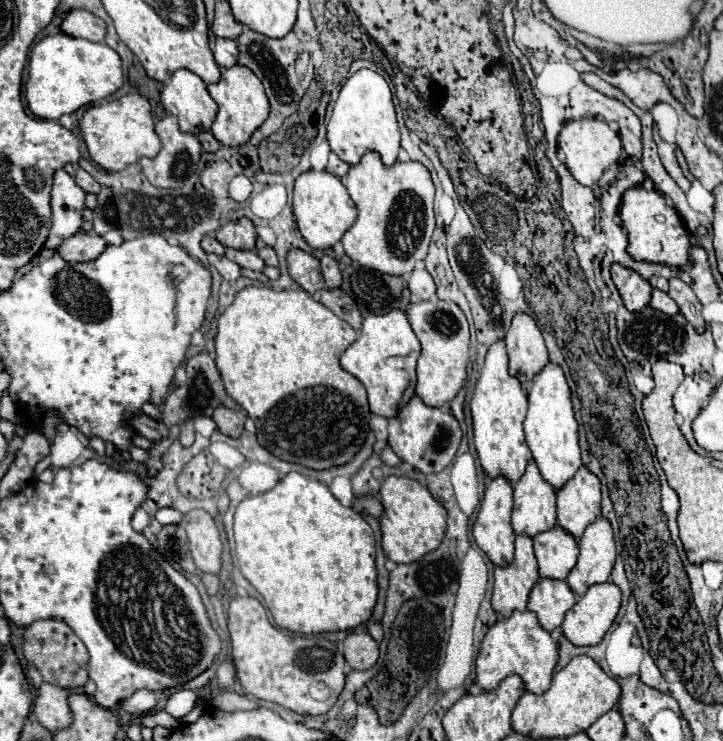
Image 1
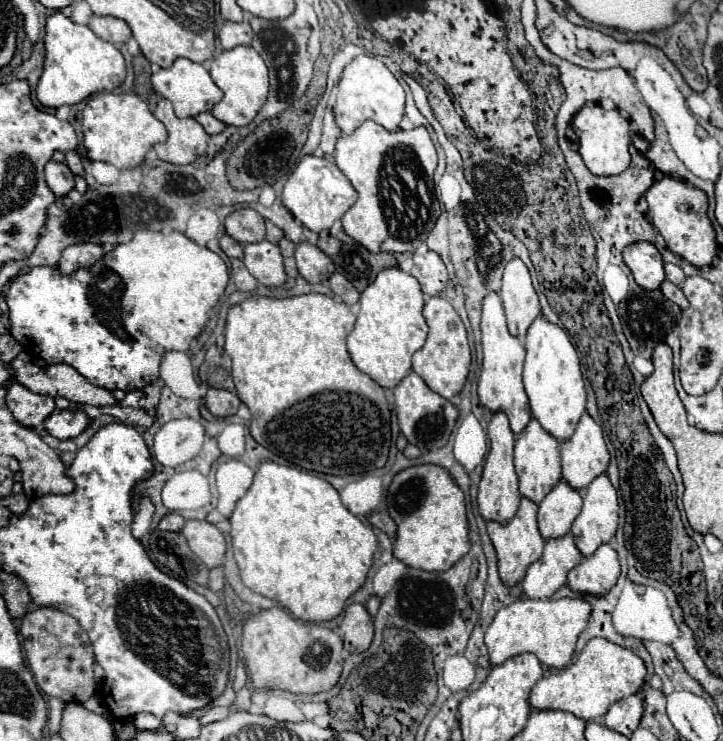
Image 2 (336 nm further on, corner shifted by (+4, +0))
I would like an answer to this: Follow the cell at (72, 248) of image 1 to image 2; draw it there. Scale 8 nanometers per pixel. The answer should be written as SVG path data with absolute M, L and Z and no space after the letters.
M74 244L62 252L58 270L62 274L72 274L80 268L90 268L102 256L104 256L104 250L100 244Z

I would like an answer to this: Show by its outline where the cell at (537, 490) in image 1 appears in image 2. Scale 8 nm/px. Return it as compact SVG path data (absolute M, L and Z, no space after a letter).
M536 418L528 422L528 426L518 434L516 450L514 450L514 466L520 478L520 492L522 496L540 502L560 480L562 480L562 466L560 466L560 442L550 436Z

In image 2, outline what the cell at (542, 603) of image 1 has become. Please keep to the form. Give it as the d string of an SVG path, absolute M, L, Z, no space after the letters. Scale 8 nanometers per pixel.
M572 534L546 540L544 554L528 566L522 578L524 594L528 598L550 598L566 584L566 574L580 564L582 558Z

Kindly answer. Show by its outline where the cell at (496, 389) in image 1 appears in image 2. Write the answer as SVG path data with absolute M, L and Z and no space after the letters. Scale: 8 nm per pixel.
M490 292L484 298L480 328L482 328L482 348L484 348L482 374L480 374L480 380L478 380L480 404L490 408L492 412L498 412L498 410L506 412L508 420L510 420L510 428L514 430L514 434L520 434L532 418L528 396L524 392L522 381L524 346L522 346L520 338L516 338L508 332L506 316L504 316L504 310L502 310L502 300L496 292Z

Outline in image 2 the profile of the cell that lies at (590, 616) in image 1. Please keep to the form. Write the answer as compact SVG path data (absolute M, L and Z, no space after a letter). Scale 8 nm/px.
M602 544L592 556L582 558L580 564L576 564L576 568L572 568L568 572L568 586L580 594L596 594L602 596L606 594L618 580L620 576L620 562L618 562L618 554L610 544Z

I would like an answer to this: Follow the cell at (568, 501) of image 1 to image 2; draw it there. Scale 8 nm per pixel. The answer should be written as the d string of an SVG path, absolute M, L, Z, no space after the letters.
M584 412L574 434L562 442L562 476L572 488L584 490L600 472L608 468L608 448L600 424Z

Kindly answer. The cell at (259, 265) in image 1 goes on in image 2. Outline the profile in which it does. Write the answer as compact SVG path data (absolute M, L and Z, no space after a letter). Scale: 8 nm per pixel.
M268 240L244 244L244 264L248 272L266 288L278 288L286 284L288 276L278 244Z

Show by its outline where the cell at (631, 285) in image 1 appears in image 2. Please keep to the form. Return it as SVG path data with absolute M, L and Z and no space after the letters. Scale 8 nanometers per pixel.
M638 240L624 248L624 262L632 270L636 282L646 290L656 290L666 280L662 254L646 240Z

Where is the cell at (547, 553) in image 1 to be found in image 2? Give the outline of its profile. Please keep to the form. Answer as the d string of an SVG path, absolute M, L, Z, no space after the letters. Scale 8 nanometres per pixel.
M560 480L540 502L538 526L544 538L558 538L570 532L574 518L580 514L582 496L566 480Z

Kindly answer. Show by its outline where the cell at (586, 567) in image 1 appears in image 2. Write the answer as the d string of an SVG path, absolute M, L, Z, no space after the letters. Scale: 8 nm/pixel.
M600 474L584 490L584 506L572 524L572 536L574 536L580 552L584 556L590 556L592 552L596 552L596 548L600 544L610 542L610 538L616 532L616 526L618 526L618 496L616 496L616 490L614 490L610 478L606 474Z

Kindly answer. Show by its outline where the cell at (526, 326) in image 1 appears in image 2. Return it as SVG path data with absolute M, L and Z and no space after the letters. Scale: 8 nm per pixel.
M512 258L506 264L500 296L512 336L524 338L532 320L540 314L540 302L532 286L530 272L520 258Z

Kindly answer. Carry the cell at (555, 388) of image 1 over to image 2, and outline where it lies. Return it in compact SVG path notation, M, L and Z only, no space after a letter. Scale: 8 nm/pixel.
M538 316L526 332L526 362L524 362L524 388L530 398L532 416L558 440L572 436L582 412L586 410L586 390L582 368L576 348L572 346L564 328Z

